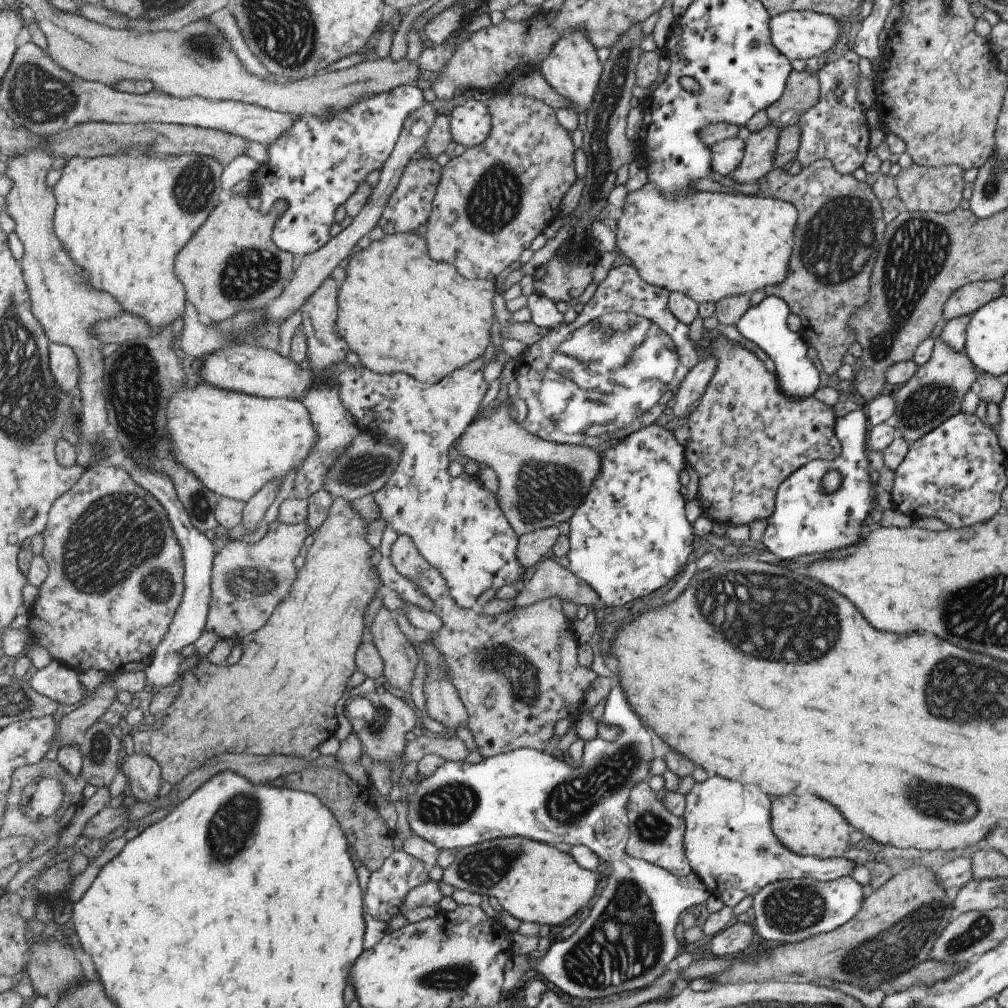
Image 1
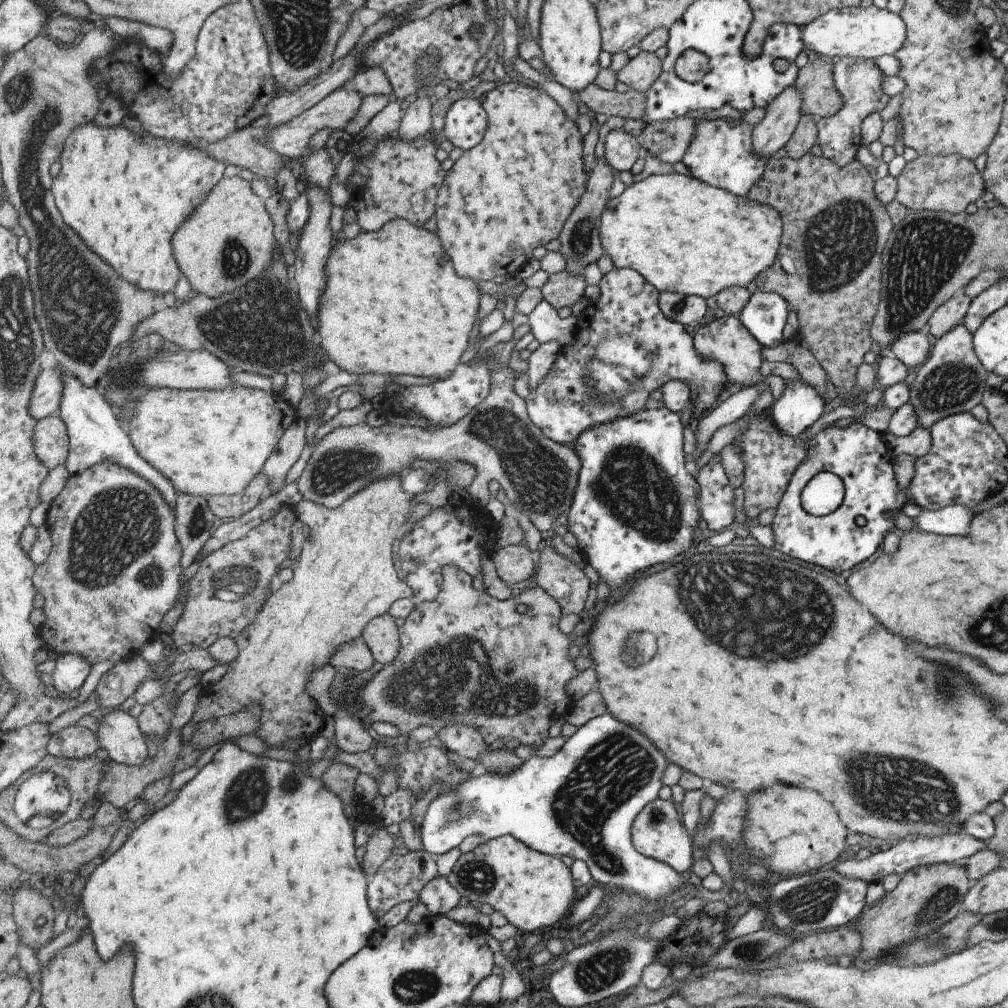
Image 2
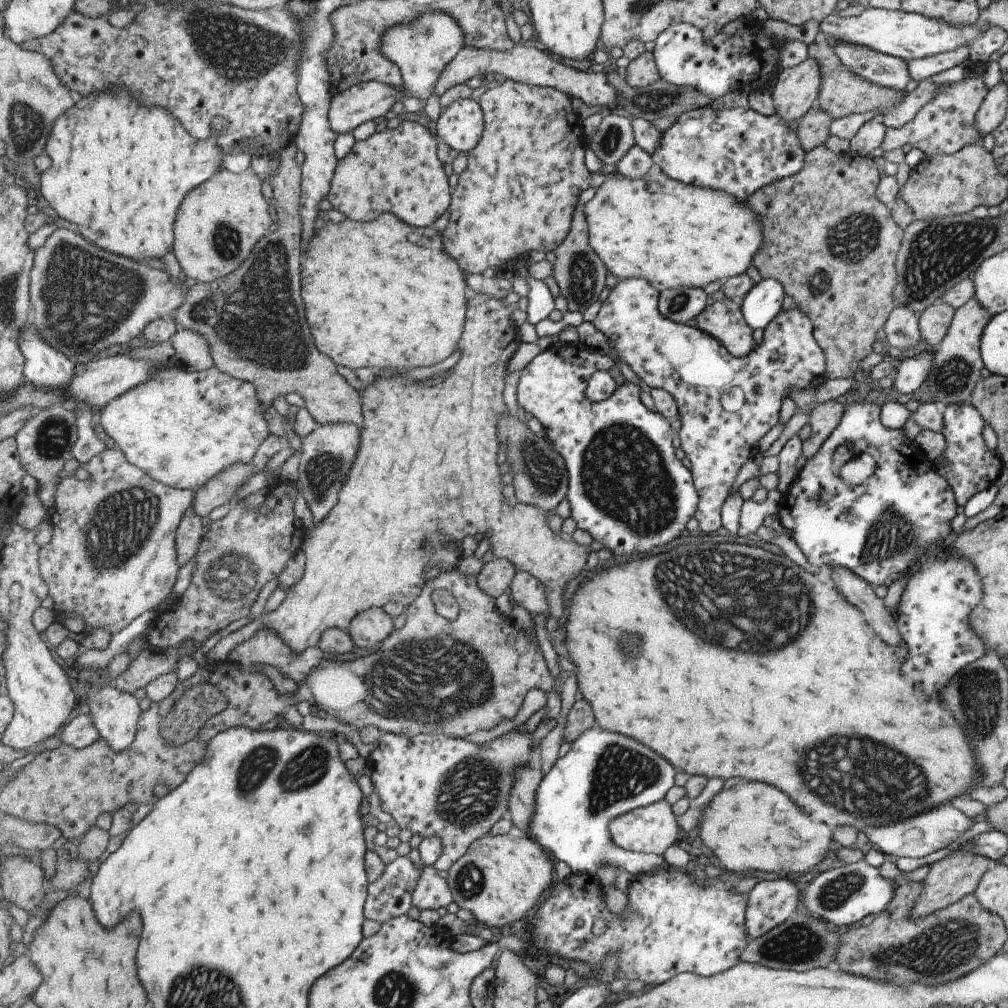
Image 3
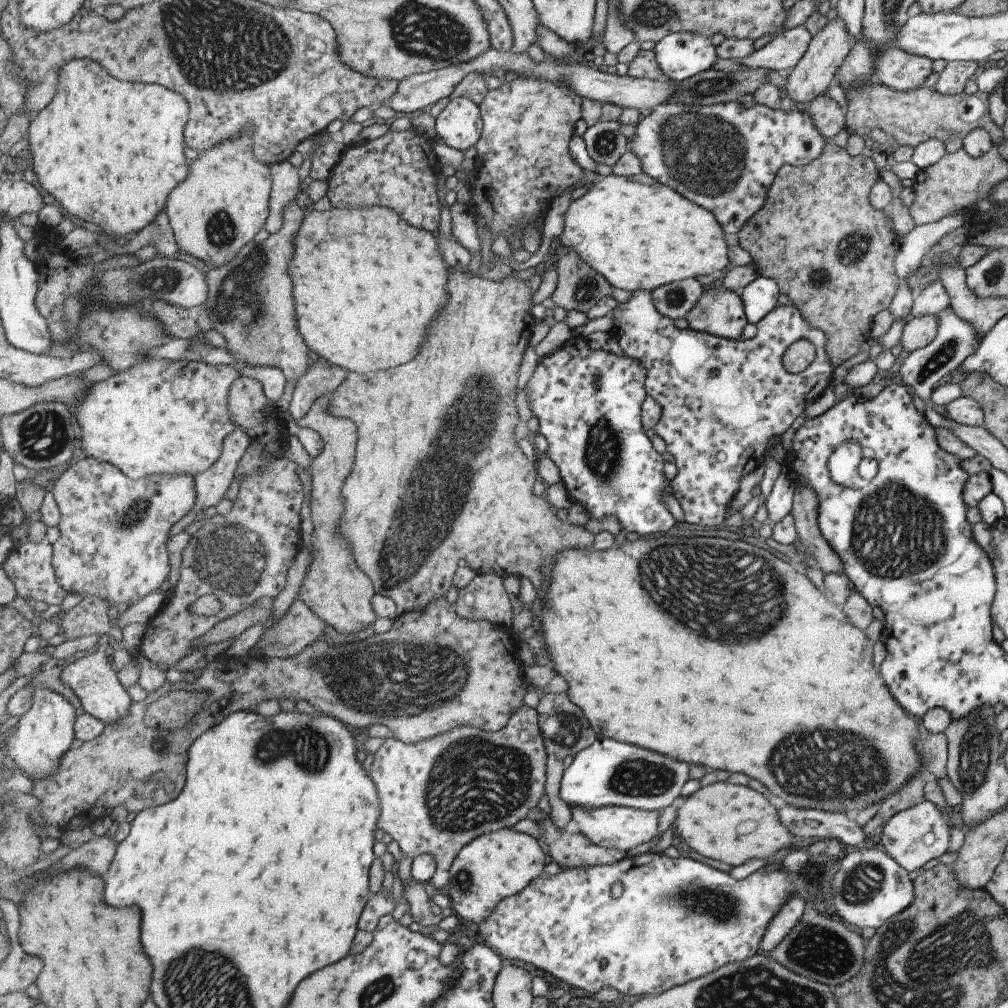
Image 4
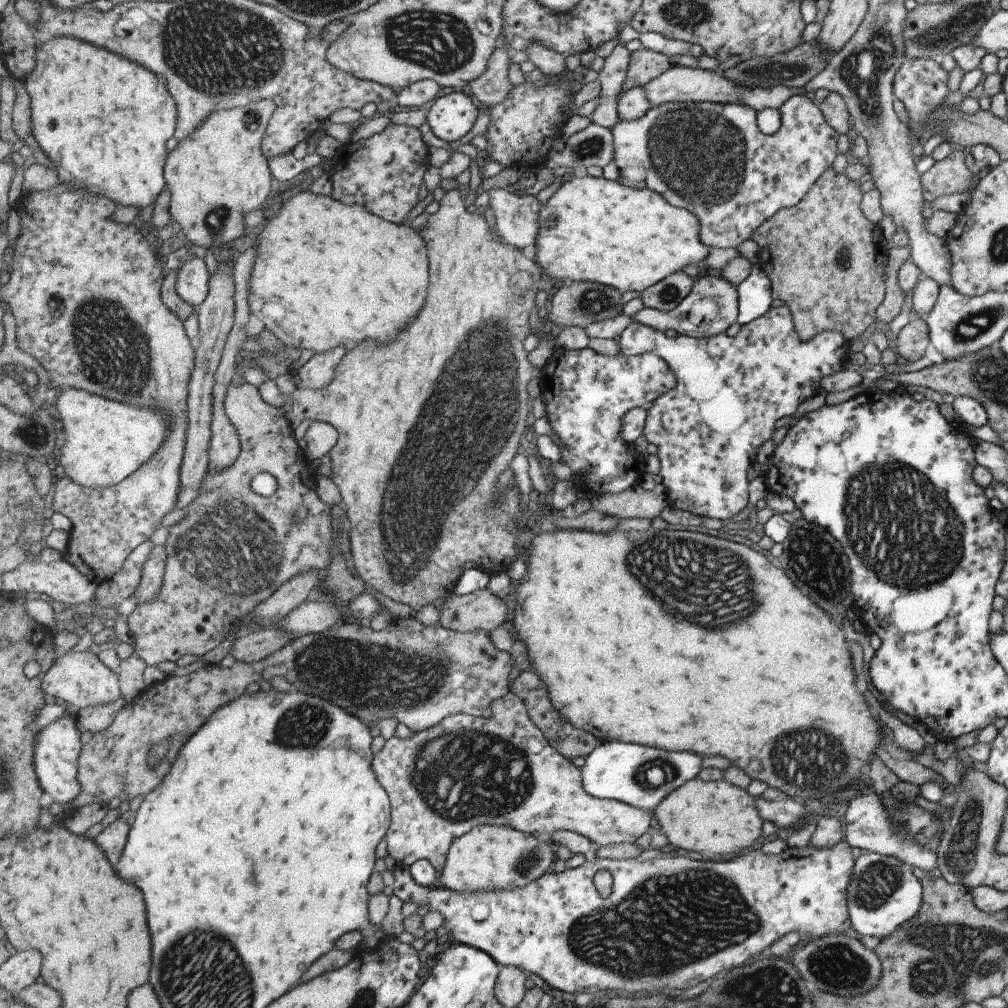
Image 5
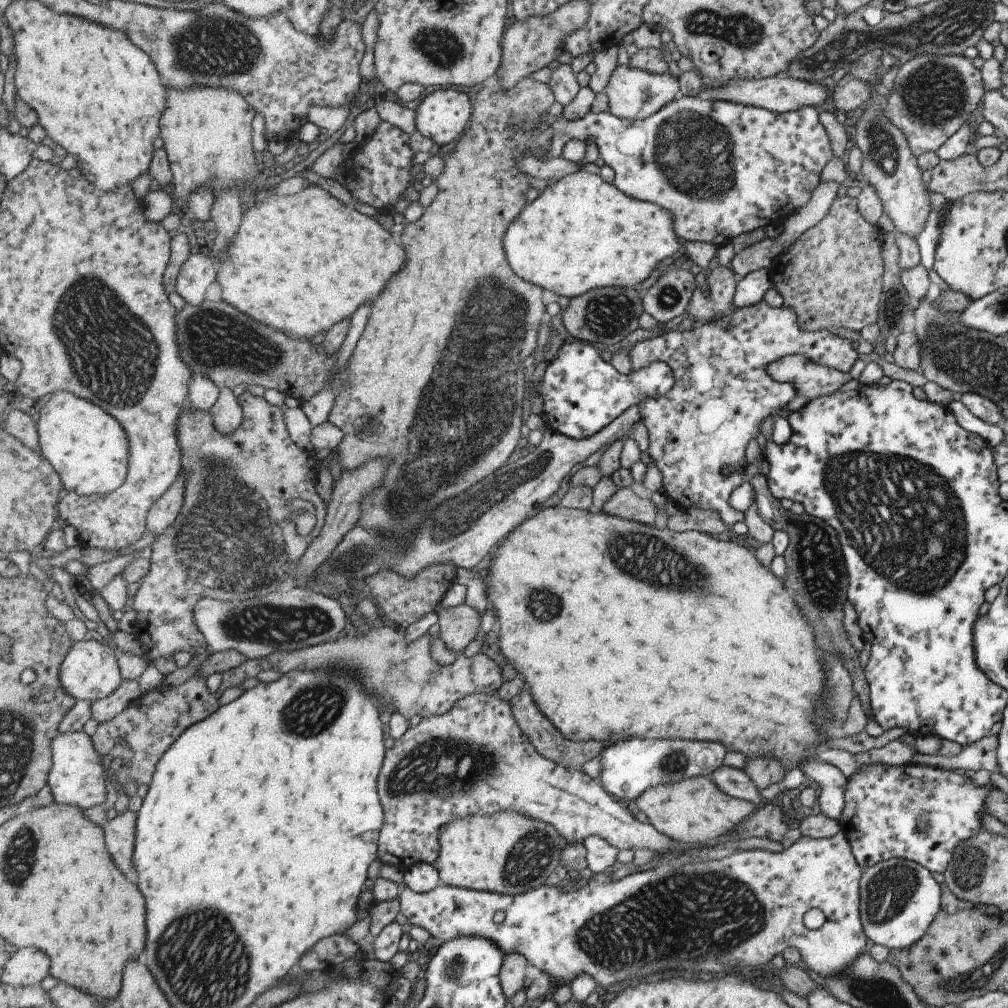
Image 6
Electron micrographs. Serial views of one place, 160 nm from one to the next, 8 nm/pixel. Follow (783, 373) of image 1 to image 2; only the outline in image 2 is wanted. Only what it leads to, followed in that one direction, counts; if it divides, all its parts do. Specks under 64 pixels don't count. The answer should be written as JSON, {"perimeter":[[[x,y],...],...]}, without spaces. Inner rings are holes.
{"perimeter":[[[755,291],[737,315],[746,331],[761,346],[777,346],[798,336],[796,314],[776,292]],[[801,378],[799,381],[792,384],[788,383],[786,380],[784,381],[786,382],[786,388],[781,398],[771,404],[772,413],[770,414],[770,418],[772,424],[782,435],[799,437],[817,420],[817,418],[819,418],[825,402],[816,393],[816,390],[804,383]]]}

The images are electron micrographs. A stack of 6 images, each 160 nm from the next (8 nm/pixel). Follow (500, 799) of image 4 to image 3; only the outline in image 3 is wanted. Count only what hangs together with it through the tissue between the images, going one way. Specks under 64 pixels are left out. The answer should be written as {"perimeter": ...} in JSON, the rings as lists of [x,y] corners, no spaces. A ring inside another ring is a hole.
{"perimeter":[[[515,727],[488,743],[475,743],[461,737],[451,737],[443,732],[417,735],[407,738],[384,731],[377,741],[376,749],[369,755],[367,769],[371,774],[374,790],[377,791],[385,812],[398,823],[400,830],[410,830],[423,838],[439,837],[442,853],[434,867],[446,875],[471,846],[485,835],[505,816],[511,808],[510,799],[516,786],[516,775],[520,769],[537,764],[539,749],[533,746],[530,732],[521,732]]]}

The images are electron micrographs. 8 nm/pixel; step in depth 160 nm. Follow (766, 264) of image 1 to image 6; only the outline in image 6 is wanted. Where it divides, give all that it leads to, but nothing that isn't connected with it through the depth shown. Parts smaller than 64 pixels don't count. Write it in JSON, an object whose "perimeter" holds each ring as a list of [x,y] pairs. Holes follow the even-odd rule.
{"perimeter":[[[581,170],[554,181],[525,208],[507,228],[505,252],[520,278],[543,288],[547,295],[555,294],[570,300],[595,288],[637,288],[651,276],[659,262],[677,252],[679,242],[675,240],[673,222],[675,218],[667,208],[627,196],[599,174]]]}

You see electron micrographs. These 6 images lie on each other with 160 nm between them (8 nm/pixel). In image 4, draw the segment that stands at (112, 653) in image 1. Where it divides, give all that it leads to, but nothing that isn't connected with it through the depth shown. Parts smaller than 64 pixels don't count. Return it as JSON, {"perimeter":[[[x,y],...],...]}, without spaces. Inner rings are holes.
{"perimeter":[[[83,457],[78,460],[73,466],[62,472],[57,478],[57,482],[51,488],[51,492],[56,500],[59,508],[60,521],[58,527],[61,529],[61,538],[54,544],[54,559],[53,564],[56,568],[56,575],[61,586],[65,587],[68,592],[80,594],[83,598],[97,595],[103,597],[110,606],[117,606],[120,610],[128,608],[141,598],[145,598],[147,594],[160,590],[161,585],[168,580],[171,570],[170,556],[166,548],[169,538],[174,533],[174,526],[185,518],[195,507],[198,492],[196,489],[196,480],[190,474],[178,474],[172,479],[164,479],[161,475],[149,475],[140,479],[128,477],[124,472],[121,472],[114,464],[100,461],[93,458]]]}

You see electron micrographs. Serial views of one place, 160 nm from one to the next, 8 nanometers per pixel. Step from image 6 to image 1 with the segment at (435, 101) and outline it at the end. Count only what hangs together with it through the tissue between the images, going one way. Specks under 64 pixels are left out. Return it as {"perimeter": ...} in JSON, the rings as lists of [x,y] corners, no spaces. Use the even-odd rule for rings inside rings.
{"perimeter":[[[467,99],[452,110],[450,127],[455,142],[473,148],[488,139],[492,131],[492,112],[487,103]]]}

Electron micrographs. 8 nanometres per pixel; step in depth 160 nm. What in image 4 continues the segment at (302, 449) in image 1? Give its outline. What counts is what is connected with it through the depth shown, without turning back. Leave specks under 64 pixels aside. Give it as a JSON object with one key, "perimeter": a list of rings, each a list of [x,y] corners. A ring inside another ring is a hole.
{"perimeter":[[[171,359],[142,360],[139,365],[124,373],[119,373],[104,381],[93,383],[84,399],[75,404],[76,417],[82,430],[81,448],[87,458],[114,464],[121,472],[124,472],[133,479],[140,479],[149,475],[161,475],[164,479],[172,479],[173,476],[178,474],[190,474],[195,477],[197,473],[207,470],[212,464],[217,462],[222,453],[224,440],[236,429],[229,412],[229,395],[236,377],[237,368],[230,367],[229,365],[212,365],[195,361],[183,363],[182,361],[172,361]]]}

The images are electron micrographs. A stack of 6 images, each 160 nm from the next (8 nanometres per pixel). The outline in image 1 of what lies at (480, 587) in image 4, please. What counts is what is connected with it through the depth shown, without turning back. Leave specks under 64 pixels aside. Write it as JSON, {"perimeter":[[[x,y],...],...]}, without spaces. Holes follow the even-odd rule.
{"perimeter":[[[557,527],[543,528],[520,537],[517,558],[522,566],[529,572],[529,577],[538,564],[552,552],[560,539],[561,530]]]}

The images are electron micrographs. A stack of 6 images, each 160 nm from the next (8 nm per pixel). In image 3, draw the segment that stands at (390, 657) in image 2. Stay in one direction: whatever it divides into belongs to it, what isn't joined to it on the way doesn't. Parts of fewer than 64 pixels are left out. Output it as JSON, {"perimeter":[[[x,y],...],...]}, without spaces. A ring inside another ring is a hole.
{"perimeter":[[[373,607],[360,612],[348,626],[347,632],[359,648],[373,649],[372,646],[384,640],[396,629],[392,616],[384,607]]]}

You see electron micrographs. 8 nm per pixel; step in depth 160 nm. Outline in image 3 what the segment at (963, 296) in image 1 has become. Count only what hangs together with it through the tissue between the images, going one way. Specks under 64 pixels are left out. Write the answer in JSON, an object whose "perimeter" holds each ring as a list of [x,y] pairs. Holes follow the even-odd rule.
{"perimeter":[[[939,302],[924,308],[918,315],[920,340],[937,348],[947,332],[954,310],[954,308]]]}

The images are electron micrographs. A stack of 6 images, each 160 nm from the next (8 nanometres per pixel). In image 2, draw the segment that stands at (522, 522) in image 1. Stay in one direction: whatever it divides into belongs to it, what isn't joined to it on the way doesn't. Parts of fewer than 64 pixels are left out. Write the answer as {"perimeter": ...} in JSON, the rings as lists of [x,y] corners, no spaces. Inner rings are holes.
{"perimeter":[[[495,365],[492,368],[492,391],[489,396],[467,413],[458,423],[430,433],[420,428],[403,427],[386,422],[380,427],[367,423],[352,427],[337,427],[327,433],[315,446],[313,456],[307,463],[301,478],[296,482],[303,495],[303,501],[310,501],[330,509],[341,506],[356,492],[362,491],[379,477],[403,473],[409,469],[410,462],[415,458],[437,462],[463,461],[471,463],[476,468],[476,476],[466,487],[471,501],[476,507],[482,508],[487,504],[489,491],[487,484],[496,480],[504,490],[507,498],[516,502],[531,522],[546,536],[555,526],[561,514],[569,512],[579,482],[582,462],[572,445],[558,443],[536,425],[528,411],[528,404],[517,392],[515,382],[518,374],[509,366]]]}

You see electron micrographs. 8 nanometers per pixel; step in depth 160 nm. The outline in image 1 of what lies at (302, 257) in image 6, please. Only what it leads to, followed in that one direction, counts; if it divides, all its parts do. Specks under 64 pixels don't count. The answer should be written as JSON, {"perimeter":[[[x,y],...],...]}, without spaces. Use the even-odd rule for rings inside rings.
{"perimeter":[[[413,231],[397,233],[394,235],[385,235],[382,239],[372,241],[365,249],[356,250],[352,258],[348,261],[345,268],[346,277],[341,282],[340,291],[338,292],[338,319],[336,322],[336,330],[353,350],[359,355],[363,366],[372,371],[381,374],[407,373],[414,376],[417,380],[424,383],[435,384],[443,380],[446,376],[455,372],[458,368],[464,367],[472,360],[485,354],[487,346],[489,346],[489,330],[491,330],[491,338],[495,334],[495,306],[493,306],[493,298],[495,298],[495,281],[489,279],[469,279],[465,278],[455,265],[448,262],[437,262],[433,260],[428,250],[428,240],[419,236]]]}

